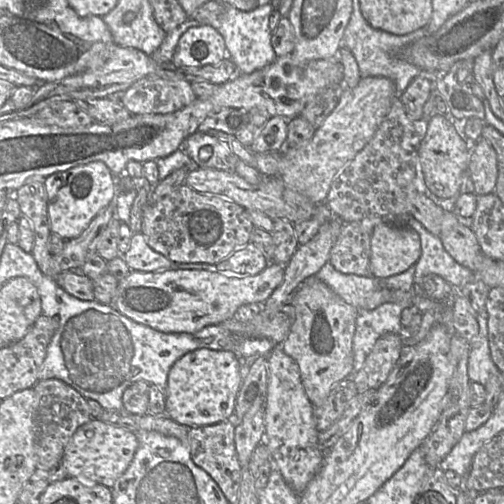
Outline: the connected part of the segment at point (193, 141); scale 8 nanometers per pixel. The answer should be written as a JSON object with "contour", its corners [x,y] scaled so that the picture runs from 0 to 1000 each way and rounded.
{"contour":[[[395,260],[375,268],[359,296],[397,333],[464,339],[470,319],[478,317],[446,282]]]}

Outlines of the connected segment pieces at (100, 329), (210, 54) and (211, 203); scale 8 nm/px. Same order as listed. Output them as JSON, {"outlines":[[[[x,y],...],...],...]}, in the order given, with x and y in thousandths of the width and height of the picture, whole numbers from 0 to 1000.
{"outlines":[[[[117,567],[115,577],[107,577],[107,581],[99,583],[91,577],[89,585],[97,587],[77,583],[83,625],[113,637],[113,653],[93,688],[89,714],[77,734],[77,754],[117,752],[145,768],[167,790],[192,796],[208,813],[238,821],[262,821],[250,815],[242,794],[246,776],[258,764],[274,756],[288,756],[325,776],[339,728],[375,698],[391,692],[454,696],[464,700],[472,712],[506,712],[530,708],[546,688],[546,683],[532,671],[484,669],[462,661],[442,645],[409,647],[383,663],[325,661],[252,631],[216,603],[161,597],[139,587]]],[[[417,50],[381,52],[355,77],[339,127],[347,133],[401,133],[438,123],[450,113],[450,95],[438,67]]],[[[371,367],[349,371],[310,403],[288,409],[280,460],[292,484],[343,522],[407,522],[427,526],[466,496],[498,480],[500,444],[492,419],[466,401],[425,387],[393,383]]]]}

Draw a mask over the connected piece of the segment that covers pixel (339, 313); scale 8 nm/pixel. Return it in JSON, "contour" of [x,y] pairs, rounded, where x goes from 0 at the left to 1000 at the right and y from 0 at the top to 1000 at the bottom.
{"contour":[[[627,548],[605,558],[575,601],[585,611],[585,637],[558,690],[589,720],[605,782],[627,810],[643,800],[665,764],[700,738],[698,679],[712,613],[687,601]]]}

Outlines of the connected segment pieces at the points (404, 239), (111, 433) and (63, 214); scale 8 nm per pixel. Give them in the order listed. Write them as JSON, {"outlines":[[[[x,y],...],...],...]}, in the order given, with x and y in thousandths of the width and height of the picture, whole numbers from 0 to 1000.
{"outlines":[[[[756,442],[736,464],[734,530],[750,556],[823,528],[835,506],[833,472],[808,448]]],[[[183,831],[159,845],[139,869],[123,921],[139,946],[220,970],[260,921],[272,889],[274,871],[264,857],[196,831]]],[[[181,321],[107,343],[85,357],[85,367],[93,391],[99,458],[125,476],[155,470],[181,437],[218,407],[234,381],[234,361],[202,321]]]]}

